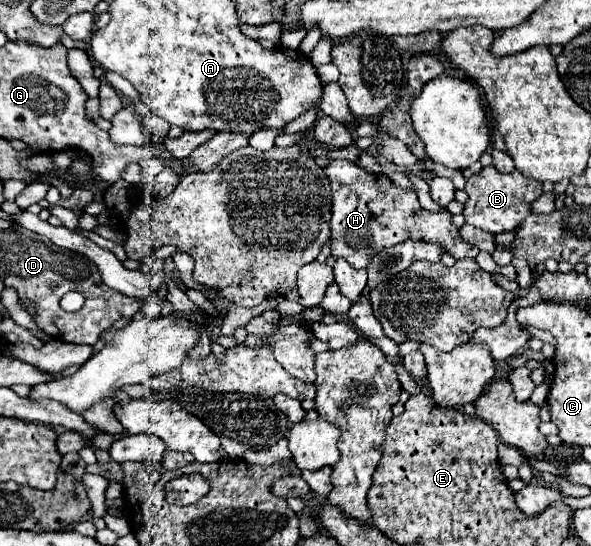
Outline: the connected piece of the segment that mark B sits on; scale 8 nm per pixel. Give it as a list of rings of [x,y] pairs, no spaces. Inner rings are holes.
[[[488,165],[480,173],[468,179],[464,191],[470,195],[470,199],[466,201],[466,209],[464,209],[466,223],[496,235],[496,233],[516,229],[528,217],[530,203],[542,195],[542,183],[536,179],[526,179],[518,171],[500,173],[494,165]]]

